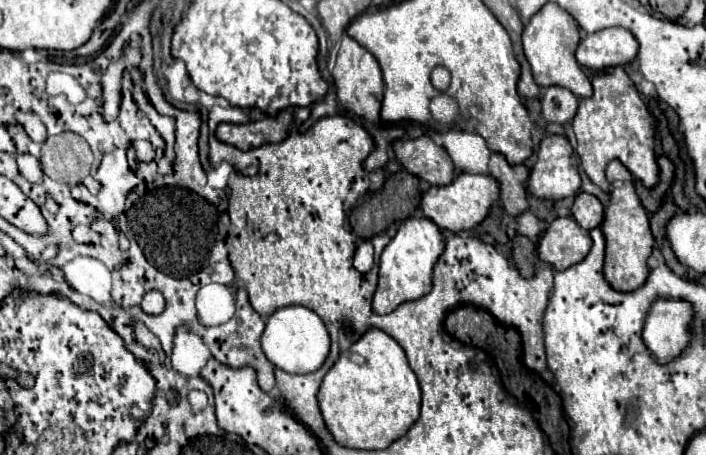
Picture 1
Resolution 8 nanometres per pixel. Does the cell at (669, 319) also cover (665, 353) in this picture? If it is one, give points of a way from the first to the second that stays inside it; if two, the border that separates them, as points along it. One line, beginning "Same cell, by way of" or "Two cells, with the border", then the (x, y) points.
Same cell, by way of (663, 347)

